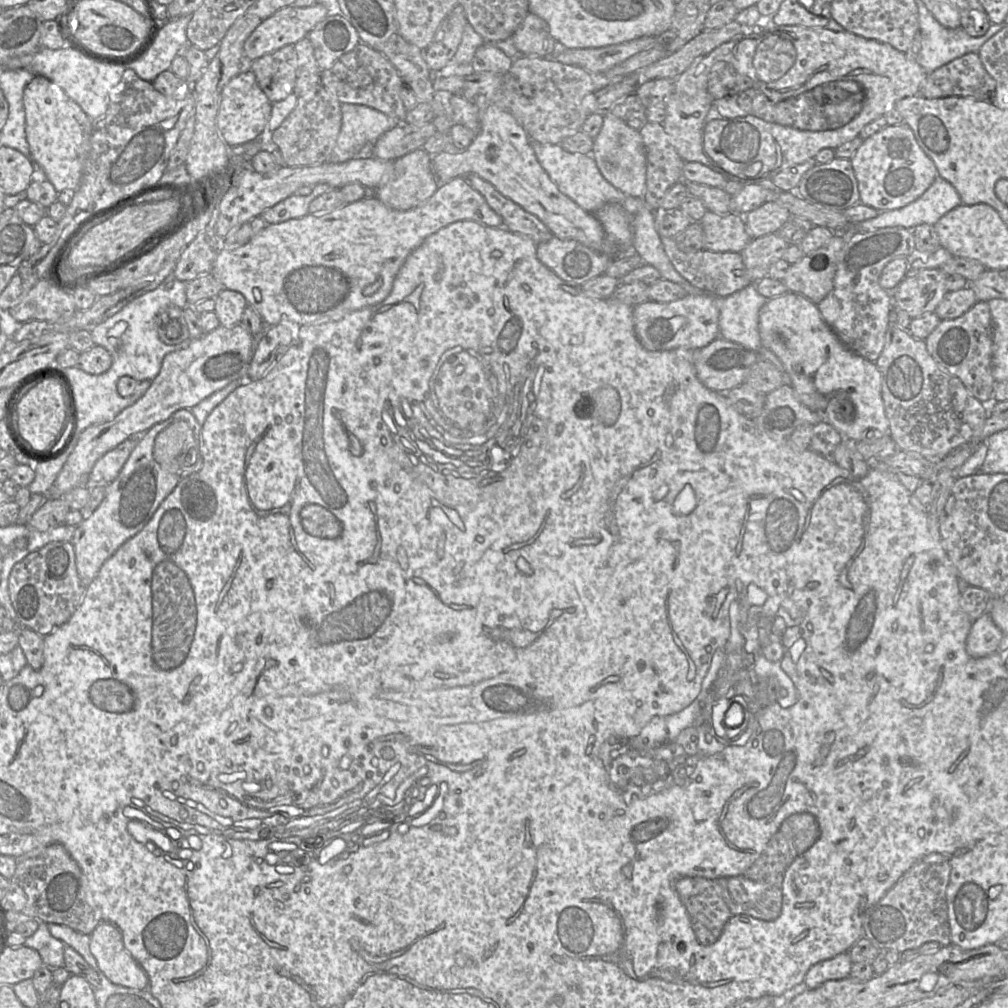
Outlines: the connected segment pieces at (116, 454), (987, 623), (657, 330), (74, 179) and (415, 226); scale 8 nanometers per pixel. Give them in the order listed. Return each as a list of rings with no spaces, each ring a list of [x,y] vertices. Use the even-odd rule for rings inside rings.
[[[130,437],[104,454],[93,466],[87,478],[87,487],[108,485],[114,481],[136,447],[137,442],[138,437]]]
[[[985,612],[973,622],[966,639],[966,651],[972,658],[982,658],[996,652],[1003,633],[994,623],[989,612]]]
[[[687,294],[686,296],[672,301],[672,302],[656,302],[656,301],[645,301],[643,303],[640,303],[636,305],[633,308],[633,320],[634,320],[634,330],[635,334],[641,343],[641,345],[649,351],[673,351],[677,349],[685,349],[685,350],[699,350],[708,344],[710,344],[713,340],[715,340],[717,337],[719,337],[720,329],[719,329],[719,316],[720,316],[720,300],[724,297],[717,297],[710,294]]]
[[[34,76],[24,89],[25,132],[30,152],[58,193],[75,191],[89,152],[94,122],[56,83]]]
[[[463,176],[441,183],[431,198],[407,211],[387,207],[375,194],[330,212],[308,213],[302,218],[267,224],[240,247],[220,247],[211,274],[225,289],[241,293],[248,305],[256,309],[266,327],[279,323],[295,323],[300,326],[323,324],[384,301],[408,256],[428,236],[462,220],[475,221],[489,227],[503,226],[502,218]]]

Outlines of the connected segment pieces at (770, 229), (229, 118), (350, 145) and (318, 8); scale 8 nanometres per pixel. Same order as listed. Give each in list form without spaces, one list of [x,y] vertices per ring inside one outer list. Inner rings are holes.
[[[772,200],[743,215],[745,228],[751,239],[777,232],[790,217],[786,208]]]
[[[249,70],[232,78],[221,92],[217,127],[228,146],[240,146],[260,137],[268,127],[272,102],[259,87],[255,74]]]
[[[342,103],[341,112],[341,130],[329,160],[333,163],[343,163],[354,158],[370,157],[371,149],[377,139],[396,125],[395,120],[391,117],[365,105]]]
[[[315,3],[301,8],[294,5],[284,7],[264,20],[246,39],[245,55],[254,61],[286,45],[294,45],[331,12],[330,5]]]

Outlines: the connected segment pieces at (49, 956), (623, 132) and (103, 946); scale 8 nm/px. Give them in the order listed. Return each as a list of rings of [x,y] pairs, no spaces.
[[[40,922],[37,931],[26,938],[24,943],[24,946],[38,951],[43,965],[49,968],[65,967],[64,949],[66,945],[50,934],[48,924],[45,922]]]
[[[610,111],[603,114],[603,125],[594,139],[591,155],[595,159],[601,174],[609,183],[626,195],[642,197],[646,188],[646,155],[642,136],[639,130],[631,128],[626,121],[616,117]]]
[[[101,921],[90,935],[90,950],[100,971],[113,984],[136,990],[148,990],[149,977],[126,950],[121,931]]]

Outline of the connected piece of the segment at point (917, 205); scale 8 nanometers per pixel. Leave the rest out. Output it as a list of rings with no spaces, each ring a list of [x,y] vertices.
[[[938,175],[931,186],[910,204],[895,210],[882,211],[872,219],[853,223],[842,233],[834,232],[849,236],[885,227],[903,227],[912,230],[920,224],[934,225],[941,217],[961,204],[956,189]]]

